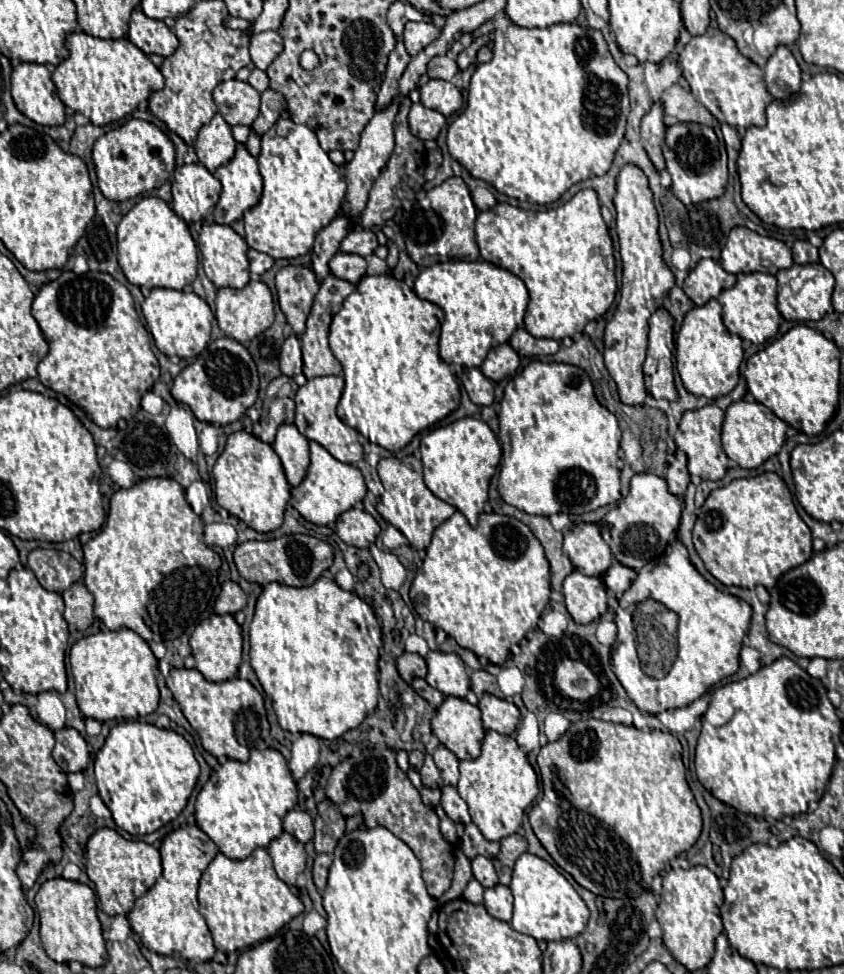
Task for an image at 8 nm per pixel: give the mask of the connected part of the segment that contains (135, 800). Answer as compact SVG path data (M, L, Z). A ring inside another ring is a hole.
M120 722L110 730L104 746L100 748L94 760L94 772L96 772L98 794L112 812L116 826L132 836L144 836L162 828L184 810L196 786L200 766L194 758L190 744L180 734L172 730L160 730L154 724L146 722Z

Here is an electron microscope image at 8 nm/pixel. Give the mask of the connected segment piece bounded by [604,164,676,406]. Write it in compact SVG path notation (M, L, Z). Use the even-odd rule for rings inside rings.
M626 164L618 178L616 178L616 230L620 238L620 256L622 256L622 288L620 288L620 302L614 312L614 318L606 326L604 334L604 362L606 370L614 378L618 386L618 396L622 404L628 406L642 406L648 390L642 376L642 364L646 360L648 348L648 318L650 314L662 306L664 294L674 286L674 274L662 260L662 242L658 236L658 212L654 208L652 190L644 172L634 166Z

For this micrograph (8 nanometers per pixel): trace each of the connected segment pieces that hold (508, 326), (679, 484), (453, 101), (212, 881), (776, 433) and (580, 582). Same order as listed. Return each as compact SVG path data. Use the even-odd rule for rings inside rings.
M454 260L428 266L418 274L414 292L422 300L428 300L444 310L440 358L446 364L478 368L492 348L506 344L512 332L524 326L524 312L528 306L528 290L524 282L512 272L484 260Z
M676 450L676 458L674 462L668 466L668 472L666 472L666 482L668 482L668 490L676 496L684 496L686 492L686 486L690 482L690 474L688 474L688 468L686 468L686 454Z
M430 80L428 84L420 86L420 98L426 108L438 110L444 116L458 112L464 102L460 90L446 80Z
M256 848L246 860L230 860L218 854L200 878L200 914L204 916L218 950L242 952L278 934L282 926L304 912L304 904L276 876L272 858L264 848Z
M740 400L726 410L726 418L724 418L724 426L722 426L722 446L724 446L726 456L732 462L736 462L740 468L754 470L760 464L764 464L768 458L772 458L780 452L780 448L784 446L784 440L786 440L786 430L788 430L786 422L776 418L766 406L762 406L758 402Z
M574 570L566 580L562 594L574 622L590 624L606 612L606 586L600 578L586 576Z

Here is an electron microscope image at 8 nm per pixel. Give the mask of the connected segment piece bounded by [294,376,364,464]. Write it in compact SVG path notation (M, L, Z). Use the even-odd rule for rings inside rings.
M318 376L318 378L308 380L306 386L298 388L296 392L296 422L294 424L302 436L324 446L336 460L346 462L346 464L356 464L364 454L362 444L358 442L358 432L346 426L336 416L336 406L342 396L342 390L344 390L342 376Z

